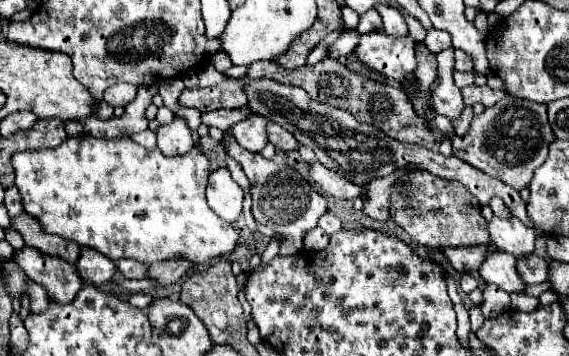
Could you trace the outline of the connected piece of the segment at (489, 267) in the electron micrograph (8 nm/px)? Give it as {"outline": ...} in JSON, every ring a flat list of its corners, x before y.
{"outline":[[489,242,487,256,479,266,479,274,487,284,495,284,507,294,521,294,525,286,519,282,519,274,515,274,515,262,515,258,503,254,493,242]]}

